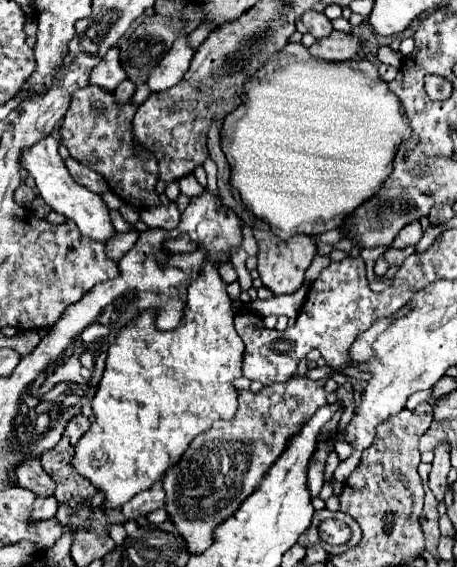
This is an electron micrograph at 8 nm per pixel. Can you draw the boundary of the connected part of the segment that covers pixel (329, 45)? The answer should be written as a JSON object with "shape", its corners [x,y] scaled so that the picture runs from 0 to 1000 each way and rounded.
{"shape":[[[726,53],[722,63],[700,67],[678,81],[683,99],[705,106],[726,106],[726,109],[766,106],[783,95],[783,88],[788,88],[788,67],[770,56],[753,60],[740,53]]]}

